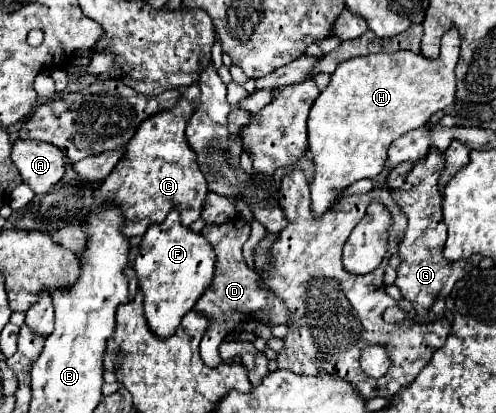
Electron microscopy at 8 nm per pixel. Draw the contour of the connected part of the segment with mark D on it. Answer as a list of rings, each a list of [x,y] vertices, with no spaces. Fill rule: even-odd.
[[[236,219],[222,223],[222,225],[206,225],[202,229],[202,235],[206,237],[206,241],[214,247],[216,253],[216,271],[214,271],[214,279],[210,283],[210,287],[204,291],[204,295],[198,299],[198,303],[194,305],[196,313],[206,315],[210,327],[206,329],[206,335],[202,337],[200,343],[200,353],[202,359],[208,367],[216,367],[222,359],[218,353],[220,343],[224,341],[224,337],[228,333],[232,333],[242,321],[248,321],[256,311],[264,311],[266,313],[266,325],[278,325],[278,323],[286,323],[288,311],[284,307],[284,303],[268,289],[262,289],[258,285],[260,275],[250,269],[242,257],[242,245],[246,243],[248,235],[250,235],[250,223],[244,219]]]

